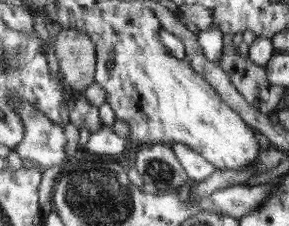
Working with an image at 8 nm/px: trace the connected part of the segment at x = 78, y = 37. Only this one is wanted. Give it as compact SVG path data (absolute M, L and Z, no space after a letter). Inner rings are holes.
M61 29L54 40L61 78L73 95L96 82L97 47L84 32Z

